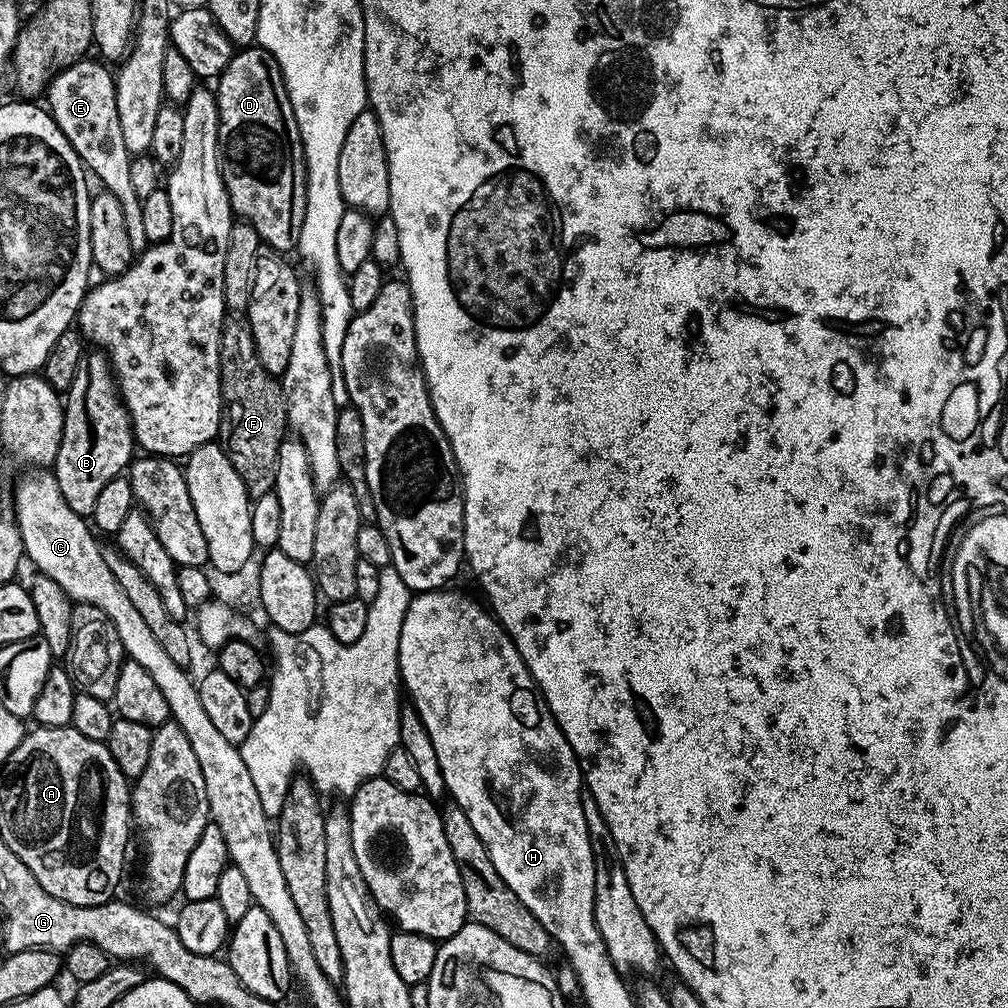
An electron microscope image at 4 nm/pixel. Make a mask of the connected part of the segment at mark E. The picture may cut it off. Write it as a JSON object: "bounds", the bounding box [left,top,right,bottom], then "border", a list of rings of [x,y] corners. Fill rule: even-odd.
{"bounds":[46,59,149,254],"border":[[[92,59],[78,60],[48,81],[46,107],[62,134],[66,134],[66,142],[74,146],[85,169],[93,177],[96,175],[100,179],[99,187],[118,198],[122,214],[126,217],[126,234],[130,234],[130,246],[133,253],[139,254],[149,246],[149,242],[142,222],[142,197],[134,194],[130,179],[133,153],[126,150],[126,141],[122,139],[122,125],[118,123],[116,82],[107,63]]]}

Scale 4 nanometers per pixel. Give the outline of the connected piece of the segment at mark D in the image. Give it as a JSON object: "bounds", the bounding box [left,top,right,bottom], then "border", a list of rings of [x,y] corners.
{"bounds":[214,48,306,254],"border":[[[241,48],[233,55],[226,70],[220,73],[214,91],[220,123],[216,139],[216,150],[220,153],[220,178],[224,181],[233,213],[252,224],[271,251],[288,254],[300,243],[302,218],[306,214],[306,174],[302,138],[298,134],[298,122],[290,106],[282,70],[265,48]]]}

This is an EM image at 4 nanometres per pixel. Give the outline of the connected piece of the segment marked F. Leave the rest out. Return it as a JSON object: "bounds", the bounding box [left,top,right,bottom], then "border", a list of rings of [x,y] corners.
{"bounds":[220,312,288,500],"border":[[[228,312],[221,330],[220,395],[222,397],[222,428],[228,432],[226,451],[238,478],[246,486],[252,500],[273,491],[278,470],[278,450],[286,438],[288,427],[288,399],[277,377],[270,375],[266,366],[258,362],[254,338],[248,328],[244,312]]]}

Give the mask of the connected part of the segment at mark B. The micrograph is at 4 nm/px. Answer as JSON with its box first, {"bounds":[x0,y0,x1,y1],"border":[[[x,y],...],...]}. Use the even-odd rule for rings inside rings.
{"bounds":[54,351,132,517],"border":[[[85,351],[78,374],[74,374],[74,382],[66,393],[62,442],[54,465],[58,490],[62,490],[66,506],[70,506],[74,514],[91,517],[94,505],[98,503],[98,493],[106,487],[106,482],[131,465],[132,448],[132,420],[120,398],[112,365],[103,351]]]}

